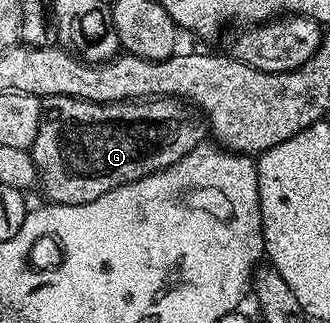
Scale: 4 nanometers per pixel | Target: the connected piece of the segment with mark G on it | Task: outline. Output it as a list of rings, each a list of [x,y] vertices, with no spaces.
[[[52,96],[42,99],[42,123],[36,132],[36,140],[30,145],[29,152],[36,166],[38,173],[37,185],[42,186],[46,193],[45,201],[55,206],[71,206],[72,204],[84,204],[104,196],[104,192],[112,192],[112,188],[120,188],[129,182],[140,180],[144,176],[154,174],[158,170],[168,168],[172,164],[179,162],[192,148],[203,145],[207,137],[208,127],[203,119],[201,110],[196,109],[191,102],[185,102],[183,98],[152,98],[149,100],[139,100],[136,102],[85,102],[79,98],[69,98],[68,96]]]

